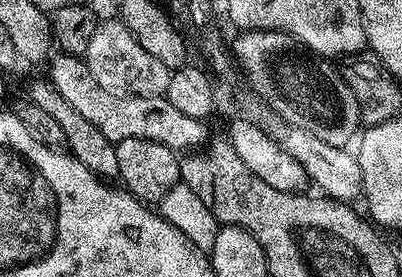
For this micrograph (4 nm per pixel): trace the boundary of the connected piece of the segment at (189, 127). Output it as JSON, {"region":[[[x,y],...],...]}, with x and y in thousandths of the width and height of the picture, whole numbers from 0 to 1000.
{"region":[[[169,199],[137,206],[119,224],[119,235],[124,231],[119,289],[137,314],[137,329],[147,329],[147,343],[157,343],[157,357],[167,357],[167,372],[177,372],[177,386],[187,386],[187,401],[197,401],[197,415],[206,415],[206,430],[216,430],[216,444],[236,444],[236,458],[246,458],[246,473],[256,473],[256,487],[269,509],[289,516],[306,502],[366,502],[386,516],[405,516],[418,538],[450,545],[458,523],[490,523],[507,502],[512,440],[502,430],[475,430],[475,415],[455,415],[455,401],[425,386],[425,372],[405,343],[398,350],[316,350],[296,336],[279,336],[246,314],[246,300],[236,300],[236,285],[224,271],[204,209]]]}

